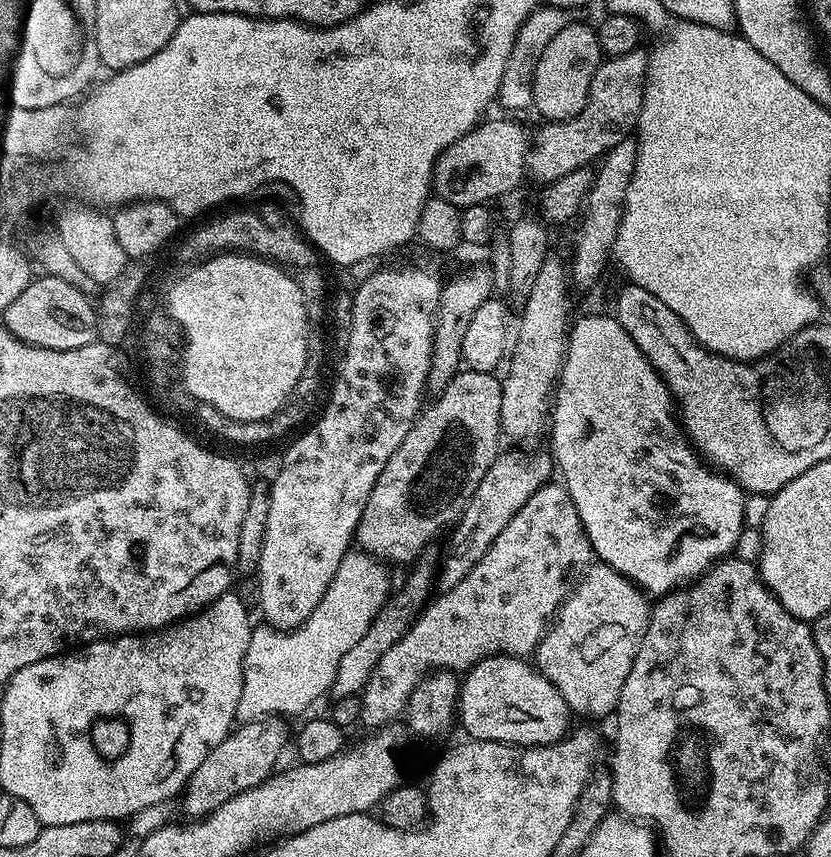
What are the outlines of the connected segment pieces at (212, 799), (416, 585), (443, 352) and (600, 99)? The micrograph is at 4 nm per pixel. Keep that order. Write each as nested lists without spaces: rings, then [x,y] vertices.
[[[265,716],[262,720],[233,727],[228,737],[218,742],[218,746],[214,746],[206,758],[202,758],[202,766],[198,766],[198,770],[194,770],[189,778],[188,786],[182,793],[184,812],[188,815],[185,817],[209,816],[215,808],[222,806],[222,802],[230,802],[230,798],[258,786],[273,775],[284,747],[290,744],[290,732],[288,736],[288,728],[284,724],[287,723],[279,716]]]
[[[424,558],[412,570],[413,572],[405,578],[400,593],[398,593],[398,588],[395,595],[385,604],[384,609],[373,618],[372,625],[368,627],[366,634],[362,634],[362,639],[354,646],[350,646],[350,650],[346,650],[346,654],[342,654],[342,662],[338,662],[338,674],[330,689],[333,701],[338,698],[360,696],[363,693],[364,688],[368,685],[370,674],[378,666],[382,654],[386,654],[386,650],[390,650],[390,646],[394,646],[394,642],[398,642],[398,638],[402,638],[402,634],[411,626],[417,613],[429,603],[430,597],[433,595],[432,584],[434,588],[434,581],[438,576],[437,569],[435,567],[432,569],[431,562]]]
[[[491,267],[472,268],[464,272],[448,284],[443,285],[440,293],[440,307],[436,309],[434,317],[434,331],[432,334],[432,369],[428,372],[427,391],[439,394],[444,391],[453,376],[462,368],[462,338],[470,326],[470,318],[482,306],[482,302],[493,299]]]
[[[640,48],[601,61],[594,82],[590,82],[586,106],[582,106],[580,113],[572,120],[545,123],[545,128],[537,136],[535,133],[528,150],[527,171],[531,179],[533,176],[541,182],[551,182],[562,178],[562,174],[570,174],[570,170],[589,167],[618,142],[627,139],[640,119],[647,73],[648,55]]]

